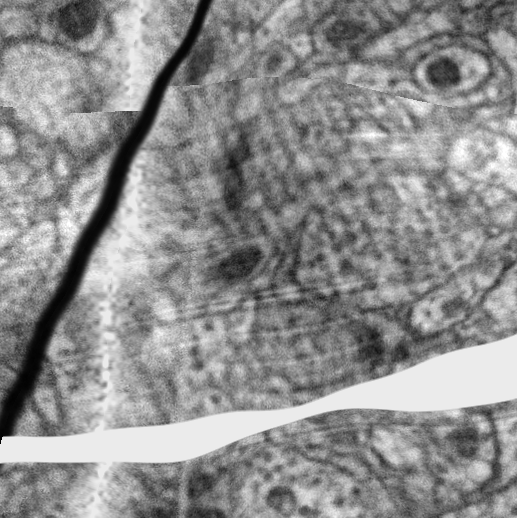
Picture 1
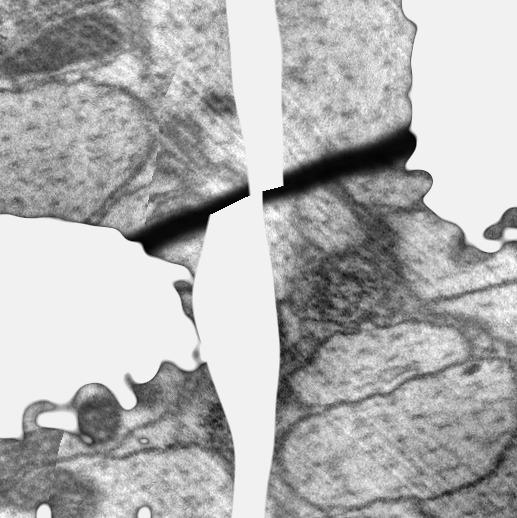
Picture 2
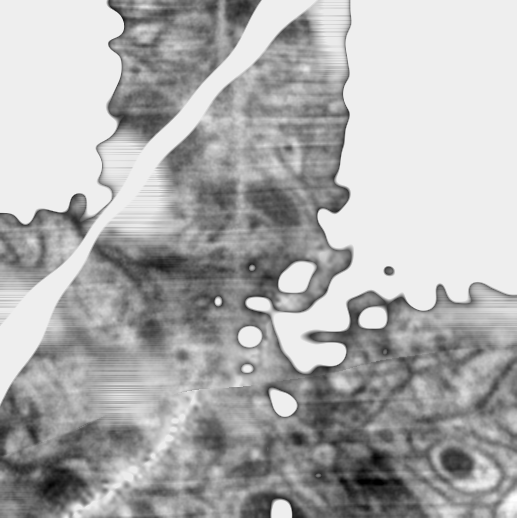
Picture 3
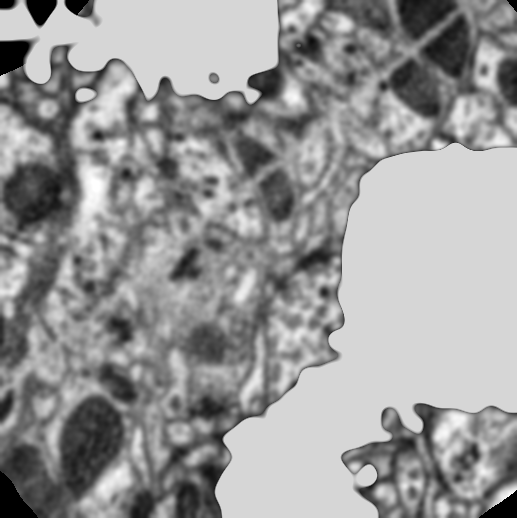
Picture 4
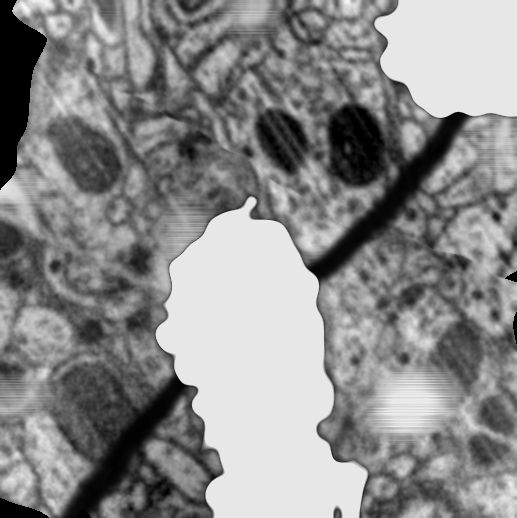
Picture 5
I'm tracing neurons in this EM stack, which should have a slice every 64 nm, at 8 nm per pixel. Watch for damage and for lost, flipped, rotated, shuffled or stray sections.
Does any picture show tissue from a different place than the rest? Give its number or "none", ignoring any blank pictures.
2

